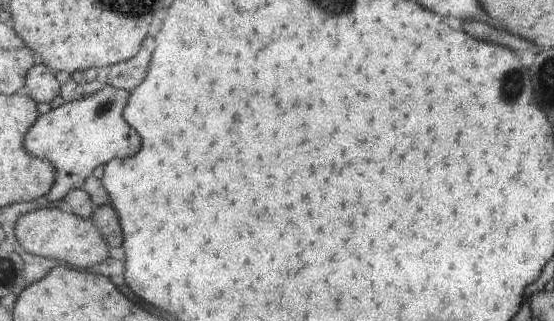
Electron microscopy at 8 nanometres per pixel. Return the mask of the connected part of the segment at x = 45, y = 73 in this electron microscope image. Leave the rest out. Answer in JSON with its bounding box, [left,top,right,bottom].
[25,62,62,102]

